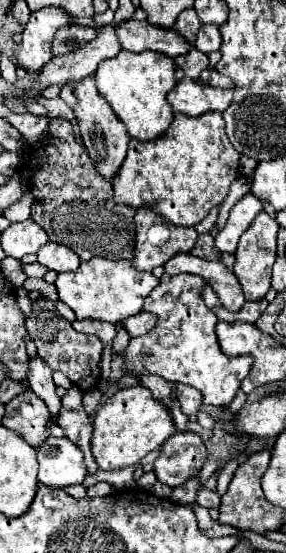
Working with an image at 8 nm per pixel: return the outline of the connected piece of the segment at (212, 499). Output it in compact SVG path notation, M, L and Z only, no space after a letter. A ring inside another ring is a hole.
M200 488L198 494L196 494L196 502L204 508L214 508L214 506L220 506L220 496L214 490Z

